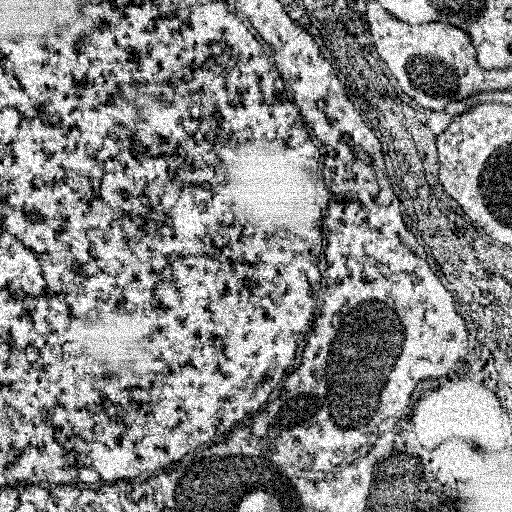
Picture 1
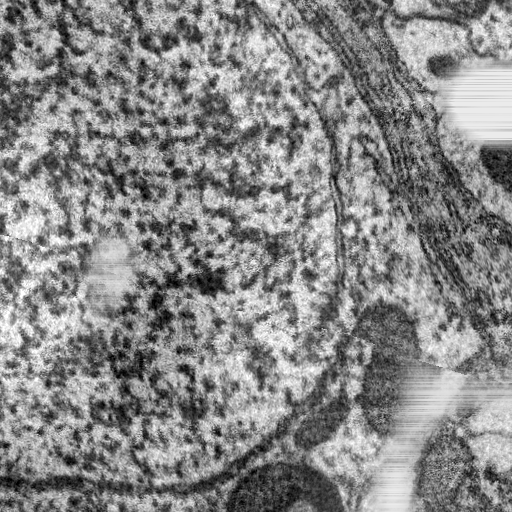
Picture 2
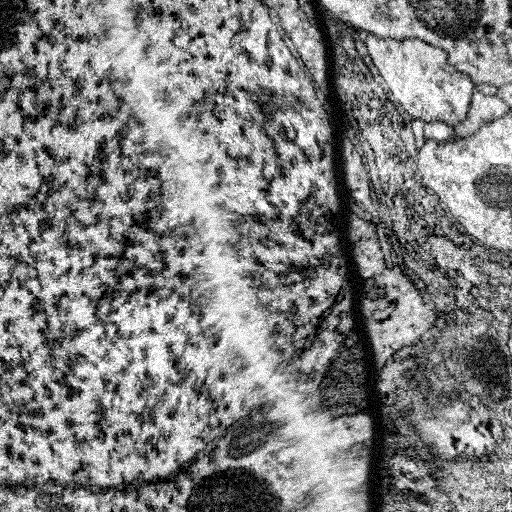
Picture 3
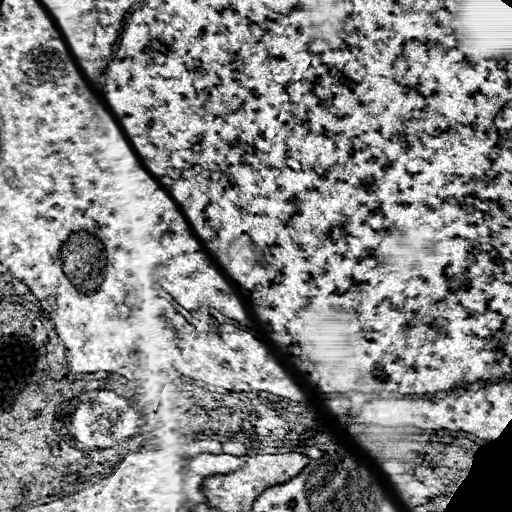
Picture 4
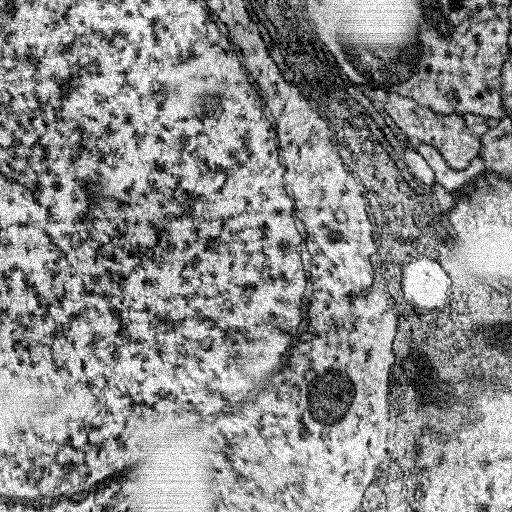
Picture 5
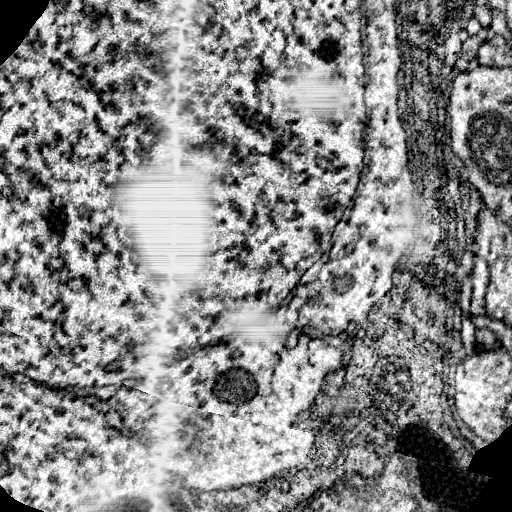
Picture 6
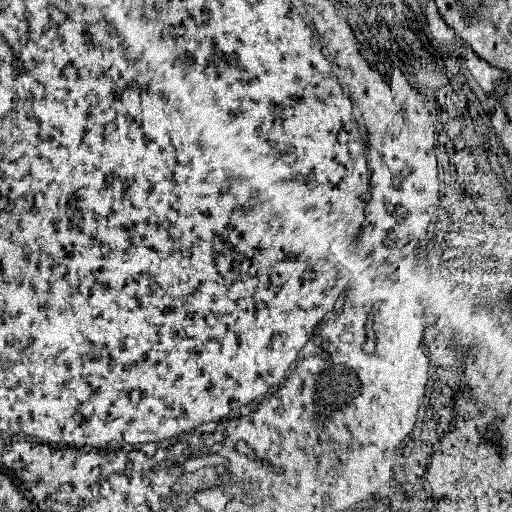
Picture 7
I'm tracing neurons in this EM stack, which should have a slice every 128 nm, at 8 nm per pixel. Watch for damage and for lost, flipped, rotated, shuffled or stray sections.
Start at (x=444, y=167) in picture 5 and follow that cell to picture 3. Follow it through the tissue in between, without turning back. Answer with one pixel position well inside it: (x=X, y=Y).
(x=435, y=132)

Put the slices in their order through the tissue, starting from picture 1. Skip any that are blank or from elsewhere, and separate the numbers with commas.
1, 2, 3, 4, 5, 6, 7

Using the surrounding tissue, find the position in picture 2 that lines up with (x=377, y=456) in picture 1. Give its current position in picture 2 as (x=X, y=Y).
(x=419, y=456)

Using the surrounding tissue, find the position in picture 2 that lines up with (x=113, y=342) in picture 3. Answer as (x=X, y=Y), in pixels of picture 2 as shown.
(x=140, y=345)

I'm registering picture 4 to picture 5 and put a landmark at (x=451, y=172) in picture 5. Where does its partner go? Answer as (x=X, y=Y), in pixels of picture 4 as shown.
(x=195, y=470)

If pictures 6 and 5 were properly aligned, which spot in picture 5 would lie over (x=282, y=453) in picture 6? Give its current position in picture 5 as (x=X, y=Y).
(x=373, y=433)

